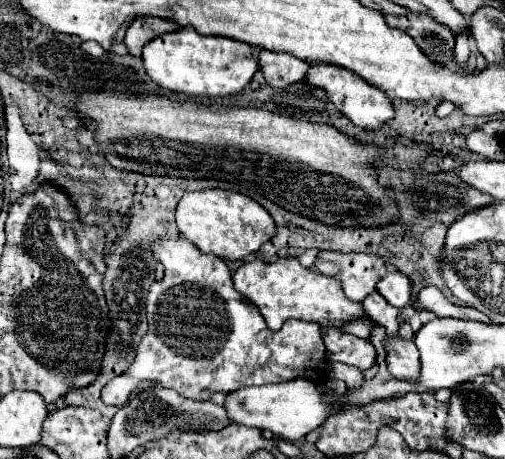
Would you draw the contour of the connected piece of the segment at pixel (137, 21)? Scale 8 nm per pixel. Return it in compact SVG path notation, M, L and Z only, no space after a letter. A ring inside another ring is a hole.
M138 16L132 20L132 24L126 32L124 44L128 46L132 56L140 56L144 42L150 42L152 38L156 38L156 34L172 32L178 28L180 26L174 20L164 20L164 18L156 18L156 16Z

